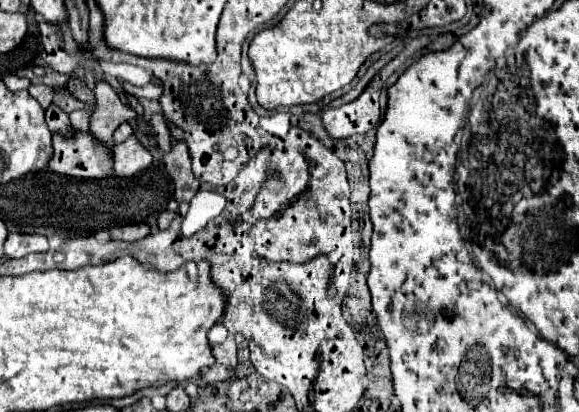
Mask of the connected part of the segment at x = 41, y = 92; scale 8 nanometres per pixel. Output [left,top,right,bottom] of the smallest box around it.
[29,85,55,109]

